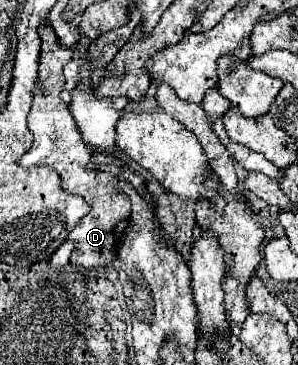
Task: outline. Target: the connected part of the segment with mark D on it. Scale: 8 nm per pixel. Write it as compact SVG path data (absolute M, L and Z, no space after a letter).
M43 24L39 30L41 36L41 56L39 56L39 78L37 78L37 90L33 96L33 106L29 110L29 130L33 134L33 146L27 154L19 158L19 164L25 166L49 166L61 176L63 190L81 196L91 206L91 212L77 222L77 226L69 232L67 240L75 244L71 252L71 264L95 270L95 268L107 268L117 260L117 246L123 238L125 228L129 226L129 214L131 214L131 200L115 190L115 176L113 174L99 174L89 160L91 152L85 148L85 142L81 140L81 134L77 134L77 124L73 124L73 116L69 116L67 104L61 100L63 90L63 66L71 60L73 50L61 48L53 28L49 24Z

